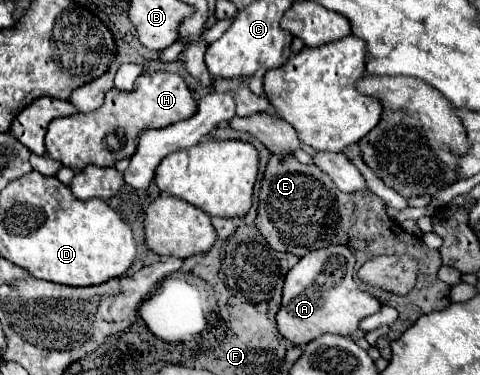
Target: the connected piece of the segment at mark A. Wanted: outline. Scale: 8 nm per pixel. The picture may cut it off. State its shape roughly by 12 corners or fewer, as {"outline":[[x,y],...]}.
{"outline":[[346,244],[300,258],[278,330],[304,346],[350,336],[382,302],[354,282]]}

